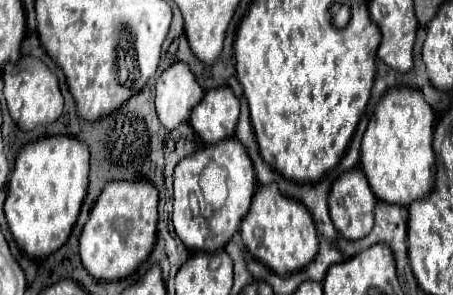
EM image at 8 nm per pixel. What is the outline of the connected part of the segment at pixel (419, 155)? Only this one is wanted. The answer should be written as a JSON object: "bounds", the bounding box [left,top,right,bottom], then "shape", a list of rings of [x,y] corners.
{"bounds":[361,87,435,207],"shape":[[[409,87],[389,89],[383,95],[383,99],[377,103],[375,117],[371,117],[361,143],[361,169],[369,181],[371,191],[375,191],[375,197],[379,201],[407,207],[409,203],[433,191],[435,187],[435,153],[431,147],[433,125],[435,125],[435,115],[427,105],[427,101],[423,99],[421,91],[417,89],[409,89]]]}

